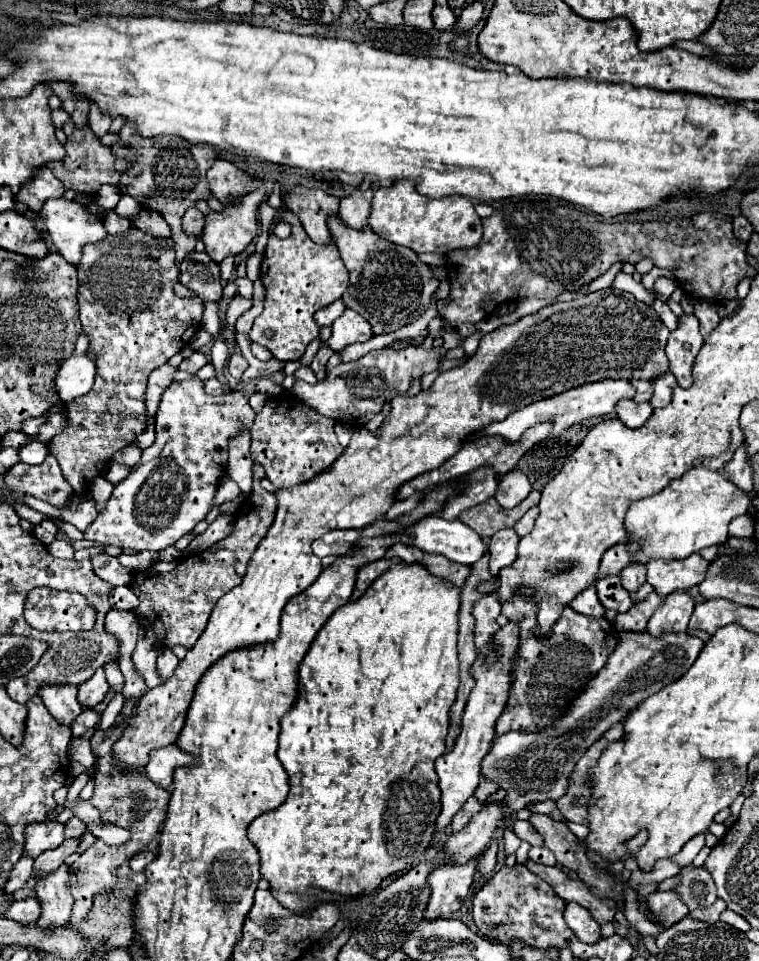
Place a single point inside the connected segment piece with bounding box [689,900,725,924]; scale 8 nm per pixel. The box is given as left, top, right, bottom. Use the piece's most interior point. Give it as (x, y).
(711, 914)

